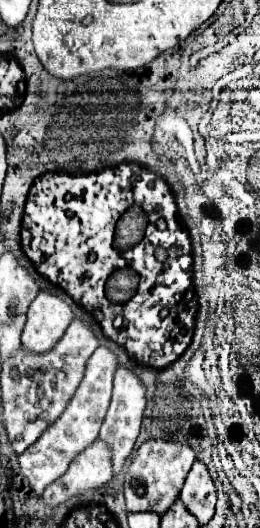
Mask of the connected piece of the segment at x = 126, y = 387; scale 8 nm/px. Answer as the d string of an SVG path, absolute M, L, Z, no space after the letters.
M118 367L116 377L114 377L112 403L110 403L110 409L108 409L106 419L102 423L102 429L100 429L100 439L104 439L104 443L108 443L108 447L112 451L114 475L118 475L124 469L124 463L126 463L128 455L134 449L134 443L136 443L138 433L140 433L140 423L142 423L144 407L146 407L146 389L142 387L140 379L132 371L124 369L124 367Z

